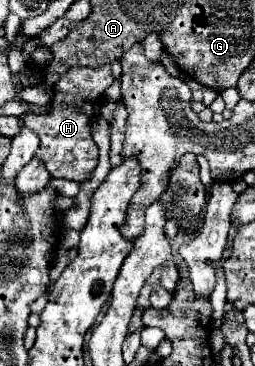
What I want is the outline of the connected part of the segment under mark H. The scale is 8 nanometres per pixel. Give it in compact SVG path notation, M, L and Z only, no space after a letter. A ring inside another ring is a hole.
M101 65L97 69L69 67L67 73L53 87L55 93L49 101L47 113L25 113L19 117L21 125L37 133L41 145L35 157L45 163L51 177L71 181L85 181L91 177L99 157L99 149L91 137L91 119L99 113L101 97L105 89L111 87L111 83L111 65Z

